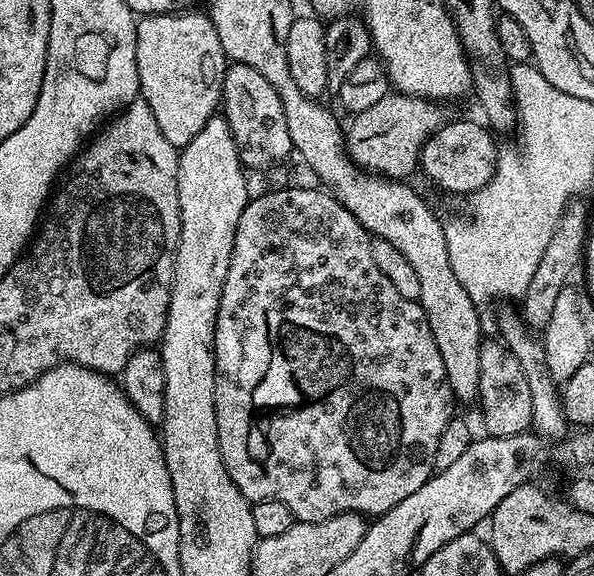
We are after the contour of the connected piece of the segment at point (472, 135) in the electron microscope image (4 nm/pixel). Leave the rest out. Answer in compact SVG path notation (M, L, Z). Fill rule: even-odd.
M458 119L455 123L443 122L422 146L420 171L423 171L440 190L468 197L473 191L488 185L496 169L500 147L499 144L494 144L495 136L479 123L473 123L470 119Z

